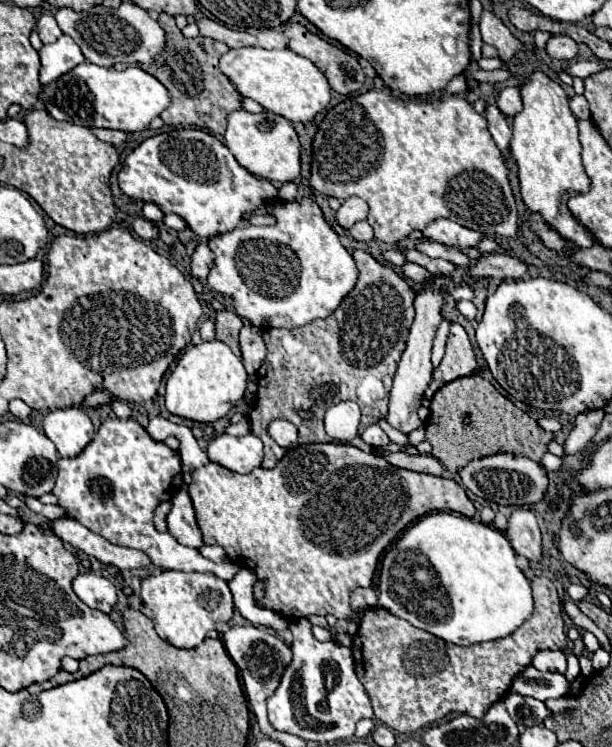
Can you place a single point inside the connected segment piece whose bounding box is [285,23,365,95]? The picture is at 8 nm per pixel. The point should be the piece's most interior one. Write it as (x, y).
(344, 74)

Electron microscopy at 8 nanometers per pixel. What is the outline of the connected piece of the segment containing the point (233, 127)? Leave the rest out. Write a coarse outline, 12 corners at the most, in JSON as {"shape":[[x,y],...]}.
{"shape":[[275,113],[227,115],[225,145],[253,175],[295,181],[299,137]]}

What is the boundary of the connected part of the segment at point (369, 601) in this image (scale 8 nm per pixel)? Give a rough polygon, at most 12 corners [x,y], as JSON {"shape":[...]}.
{"shape":[[359,587],[351,593],[353,613],[377,605],[373,587]]}

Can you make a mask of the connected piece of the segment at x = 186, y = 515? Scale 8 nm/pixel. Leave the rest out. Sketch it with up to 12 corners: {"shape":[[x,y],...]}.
{"shape":[[187,489],[173,497],[169,533],[187,547],[205,545]]}

